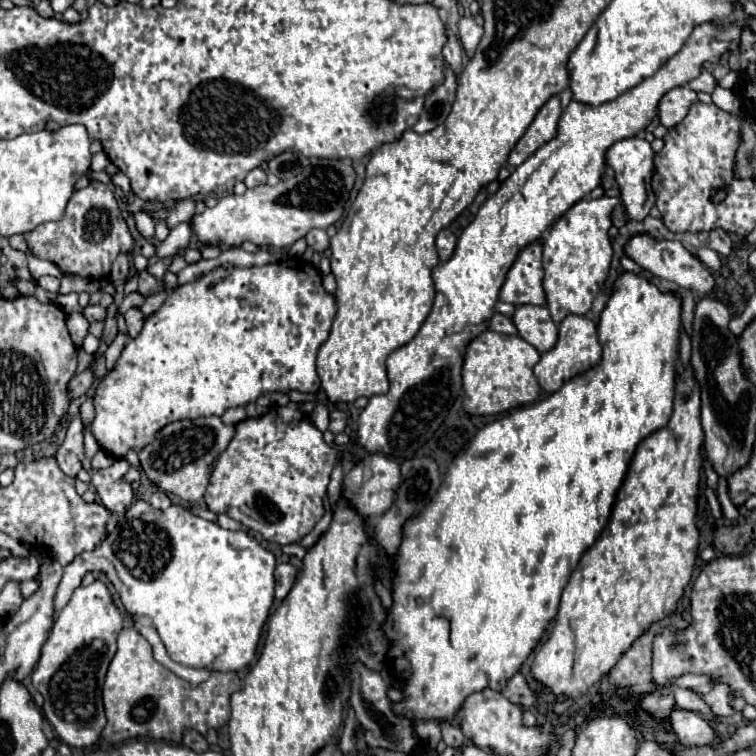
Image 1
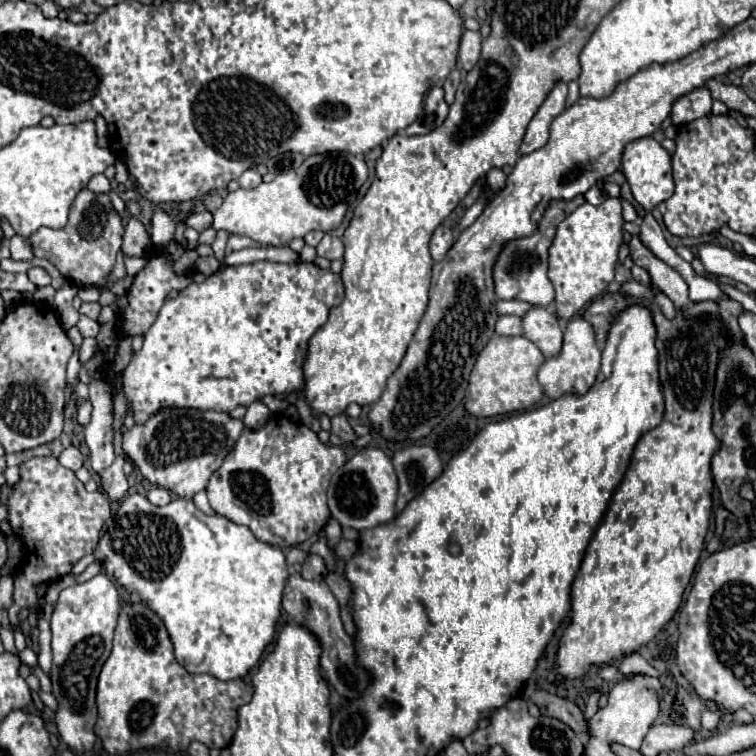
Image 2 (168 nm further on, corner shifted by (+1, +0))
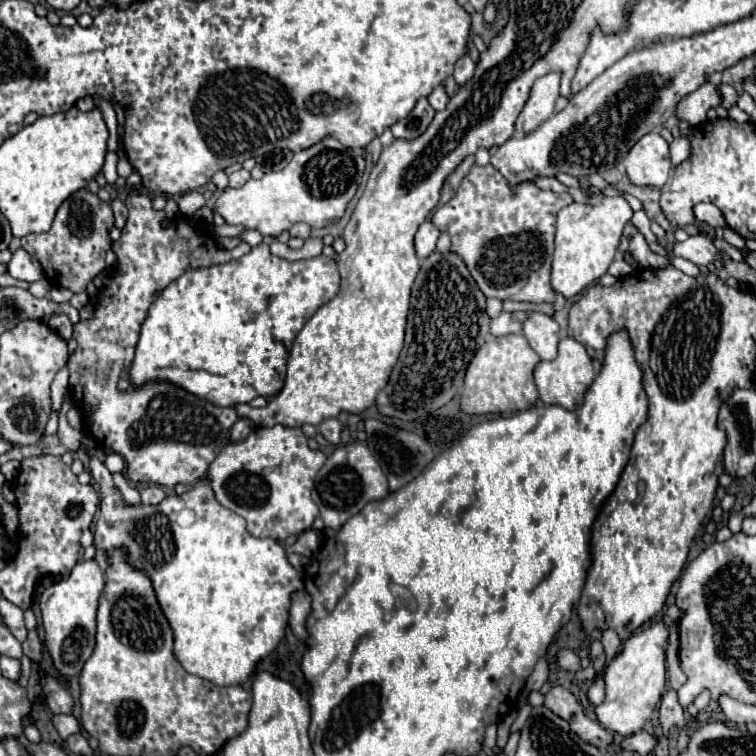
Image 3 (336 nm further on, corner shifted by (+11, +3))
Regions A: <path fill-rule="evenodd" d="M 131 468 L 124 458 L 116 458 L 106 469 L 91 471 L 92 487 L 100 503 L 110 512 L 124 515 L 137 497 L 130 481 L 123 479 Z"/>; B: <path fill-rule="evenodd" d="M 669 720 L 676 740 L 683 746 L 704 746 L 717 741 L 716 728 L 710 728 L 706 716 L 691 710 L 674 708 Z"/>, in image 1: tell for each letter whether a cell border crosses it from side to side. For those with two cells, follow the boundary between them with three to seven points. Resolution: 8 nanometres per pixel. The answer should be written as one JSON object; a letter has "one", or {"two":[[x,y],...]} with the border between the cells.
{"A":"one","B":"one"}

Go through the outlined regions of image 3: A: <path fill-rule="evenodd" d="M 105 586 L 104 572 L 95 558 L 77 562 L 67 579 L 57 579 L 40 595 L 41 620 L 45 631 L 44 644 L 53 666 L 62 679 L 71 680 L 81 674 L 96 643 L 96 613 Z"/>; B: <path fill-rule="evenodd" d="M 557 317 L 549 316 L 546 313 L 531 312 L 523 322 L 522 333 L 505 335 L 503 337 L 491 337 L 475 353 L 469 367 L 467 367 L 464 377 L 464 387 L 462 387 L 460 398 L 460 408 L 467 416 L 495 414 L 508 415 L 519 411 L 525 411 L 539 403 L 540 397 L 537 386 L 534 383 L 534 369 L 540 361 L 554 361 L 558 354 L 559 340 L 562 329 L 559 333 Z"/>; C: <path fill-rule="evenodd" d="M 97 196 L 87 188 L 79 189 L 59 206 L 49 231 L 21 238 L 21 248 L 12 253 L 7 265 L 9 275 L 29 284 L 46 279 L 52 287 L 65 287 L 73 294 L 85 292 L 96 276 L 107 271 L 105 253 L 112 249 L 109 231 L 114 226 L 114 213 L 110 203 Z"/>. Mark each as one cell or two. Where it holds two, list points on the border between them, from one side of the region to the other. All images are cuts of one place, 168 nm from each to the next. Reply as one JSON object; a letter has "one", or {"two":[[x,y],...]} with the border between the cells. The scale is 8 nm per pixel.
{"A":"one","B":{"two":[[523,333],[530,347],[542,359]]},"C":{"two":[[21,248],[24,248],[40,264],[44,278]]}}

